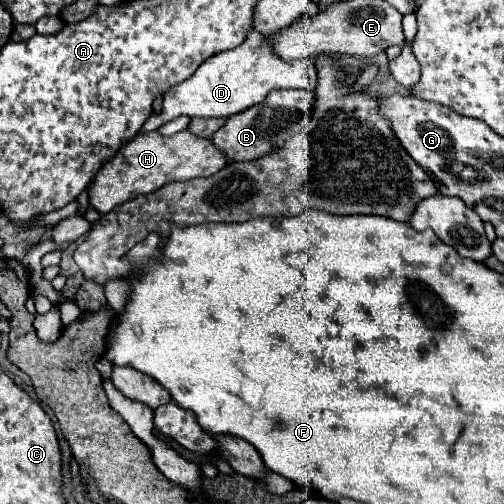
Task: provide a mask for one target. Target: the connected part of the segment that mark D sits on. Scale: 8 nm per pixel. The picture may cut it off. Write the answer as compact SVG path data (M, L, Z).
M254 28L247 32L245 42L239 48L225 50L207 58L195 74L191 74L181 84L175 84L171 90L163 94L161 112L153 112L143 124L143 132L159 130L159 126L167 124L177 116L189 118L229 118L239 114L255 104L261 104L271 88L307 88L315 90L317 70L311 60L295 60L283 62L271 52L271 46L265 36L259 36Z

